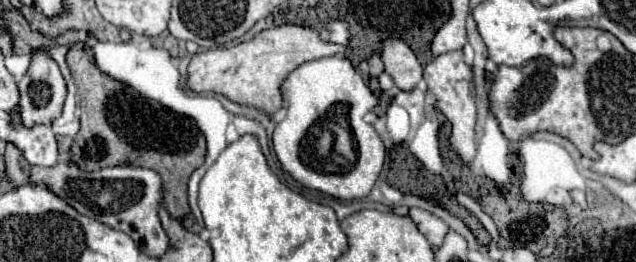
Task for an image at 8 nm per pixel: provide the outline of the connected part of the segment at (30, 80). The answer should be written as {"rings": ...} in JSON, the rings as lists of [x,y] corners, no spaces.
{"rings":[[[38,51],[32,55],[30,67],[22,77],[22,81],[18,83],[18,89],[20,89],[20,113],[22,113],[24,127],[32,129],[38,123],[50,125],[54,119],[60,117],[66,99],[66,83],[58,65],[46,55],[46,51]]]}

